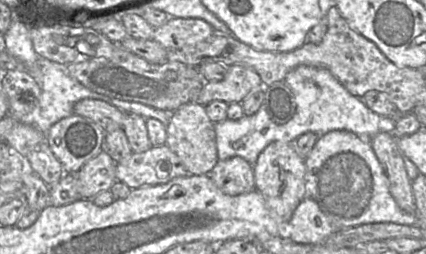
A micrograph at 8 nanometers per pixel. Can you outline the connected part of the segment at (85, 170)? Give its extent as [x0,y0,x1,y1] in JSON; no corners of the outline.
[77,151,118,199]

